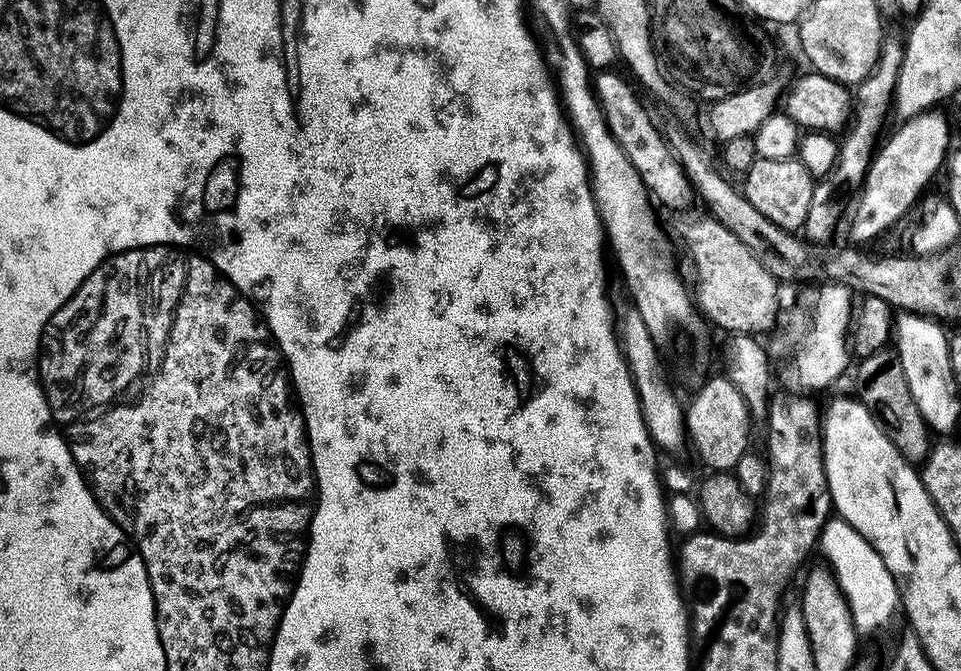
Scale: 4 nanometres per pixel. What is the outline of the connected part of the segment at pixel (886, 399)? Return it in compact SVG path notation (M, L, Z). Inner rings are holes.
M885 346L878 351L863 357L856 368L856 392L861 404L872 411L873 416L880 421L884 432L894 442L894 446L910 462L920 462L925 459L930 443L928 434L930 427L915 404L910 387L906 382L905 371L899 354L891 347ZM917 460L917 461L916 461Z

